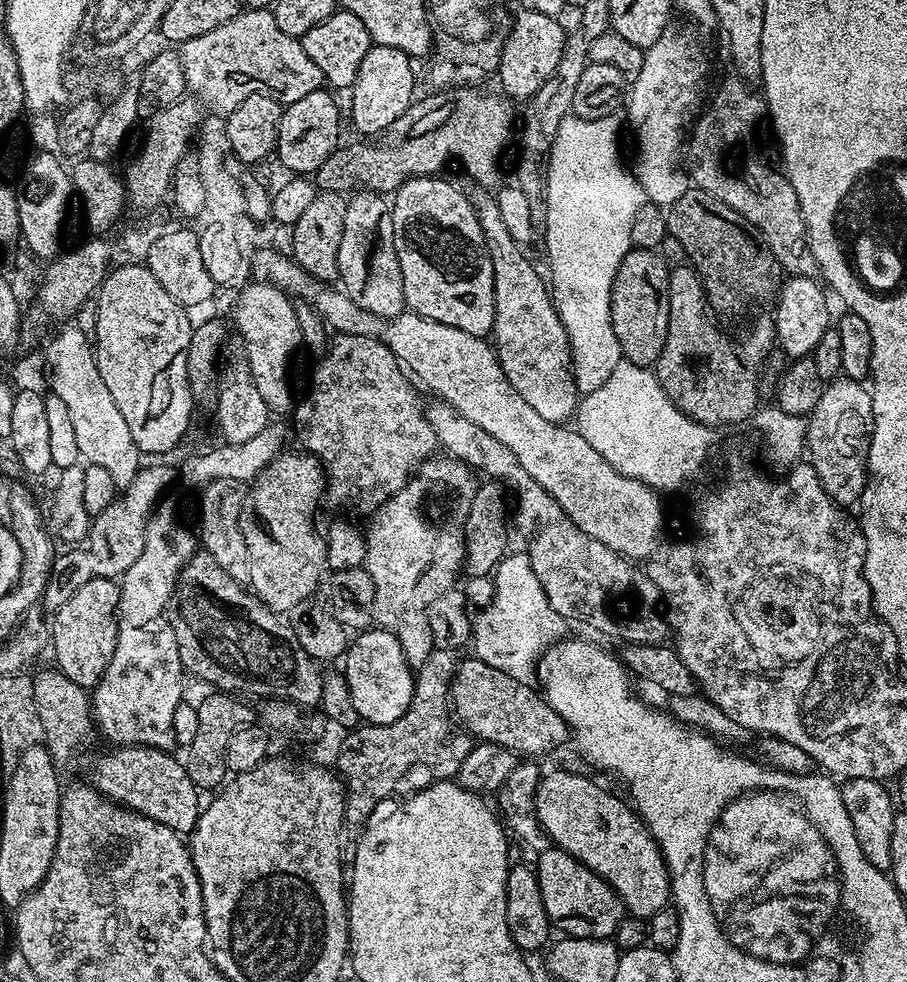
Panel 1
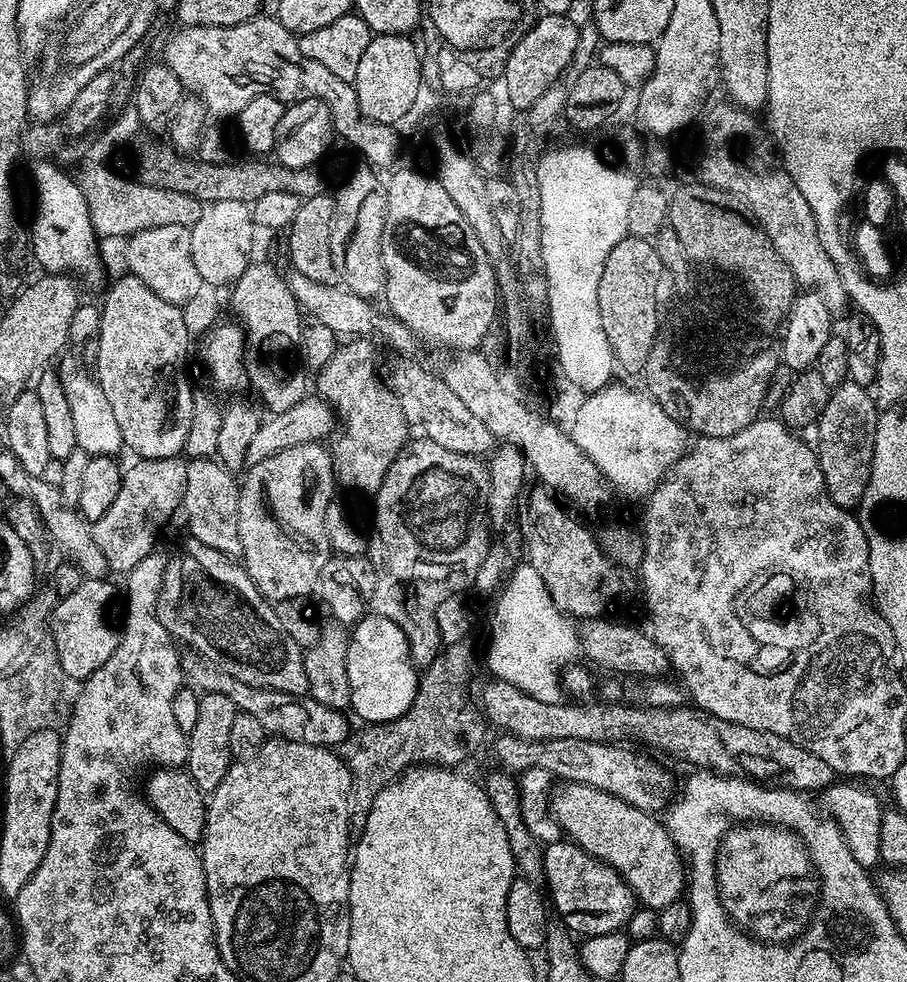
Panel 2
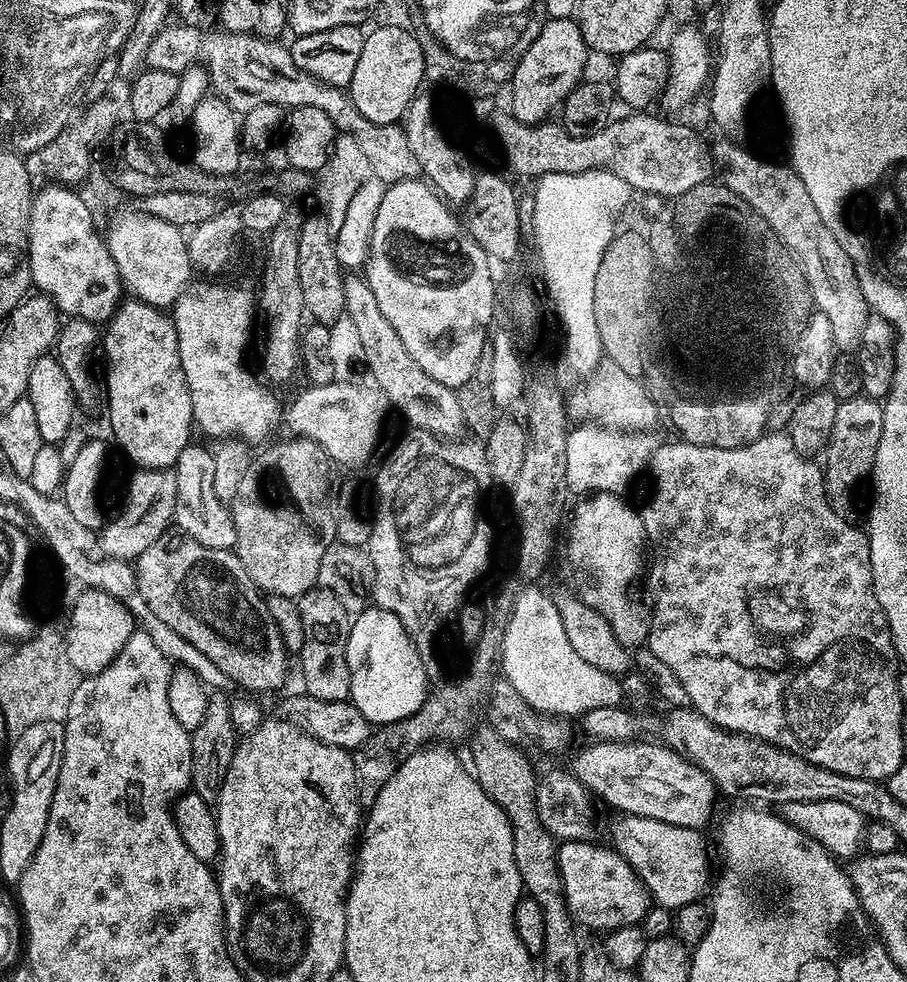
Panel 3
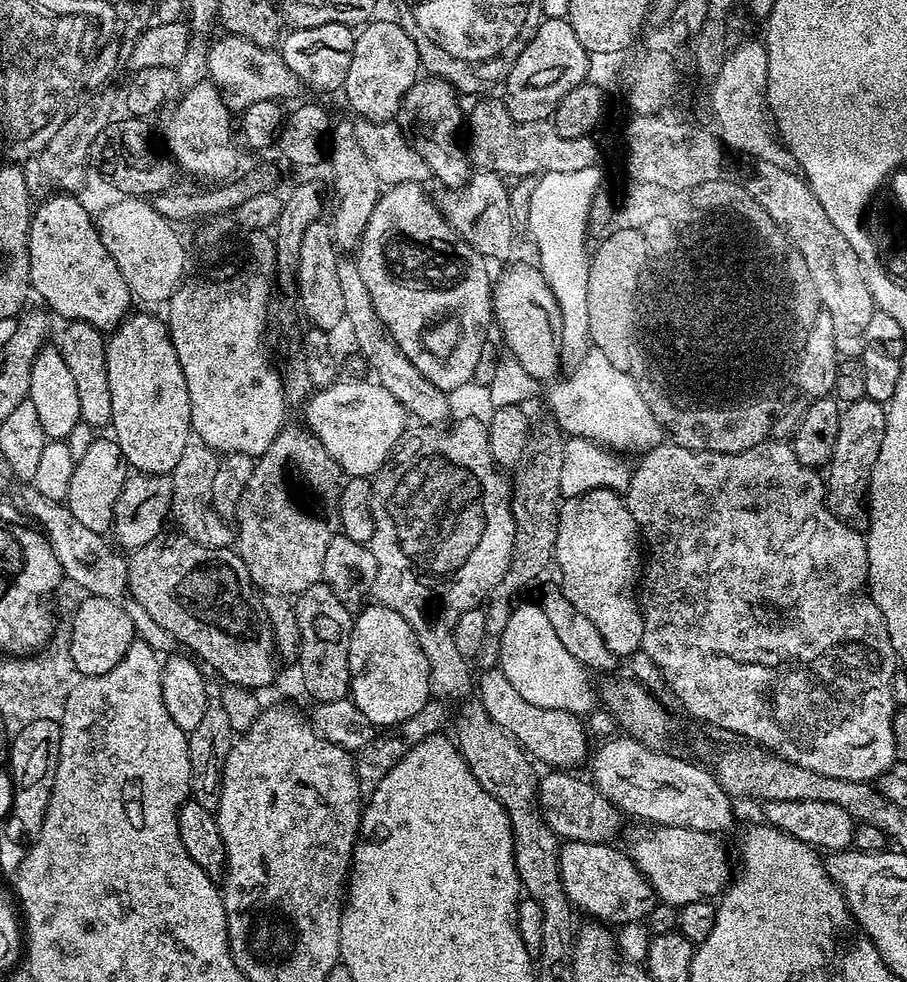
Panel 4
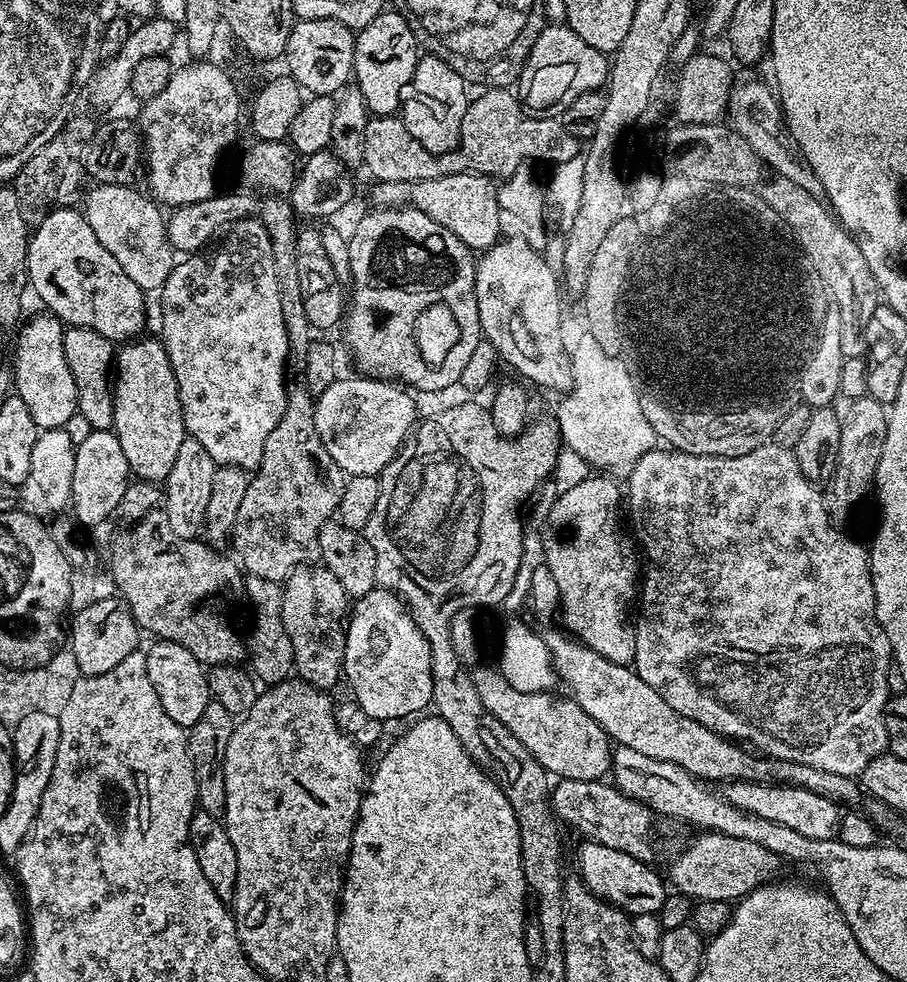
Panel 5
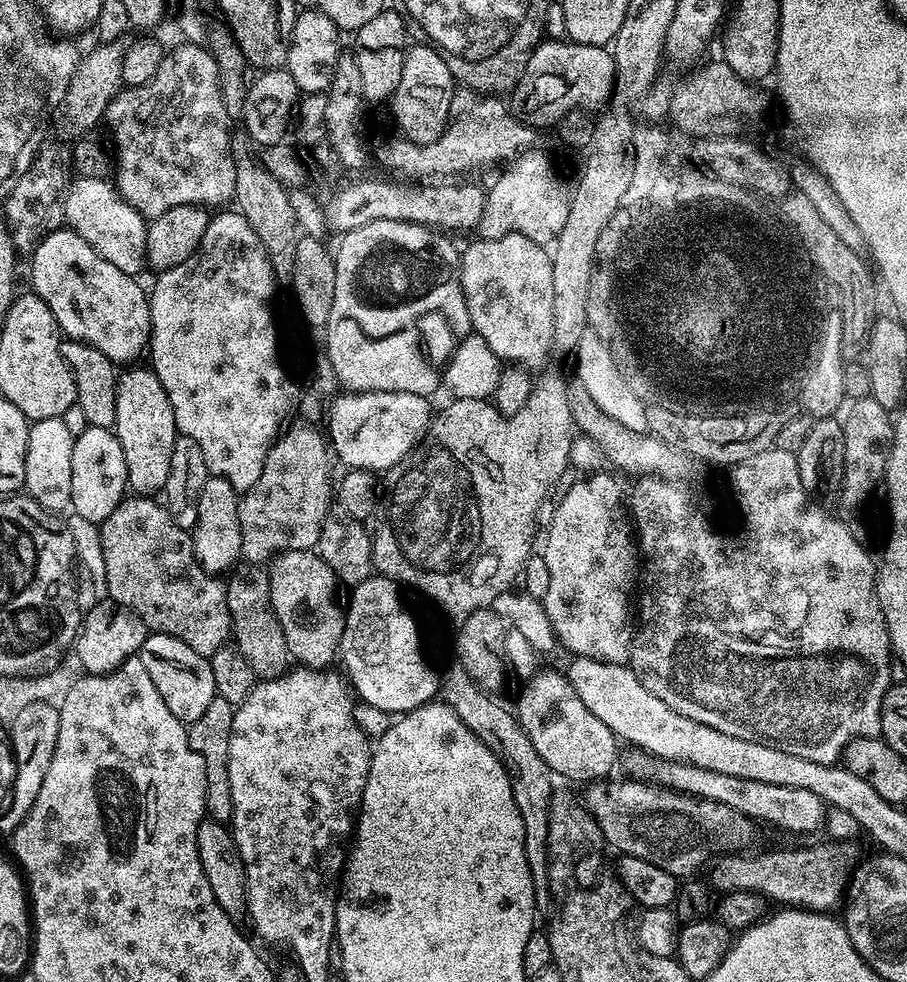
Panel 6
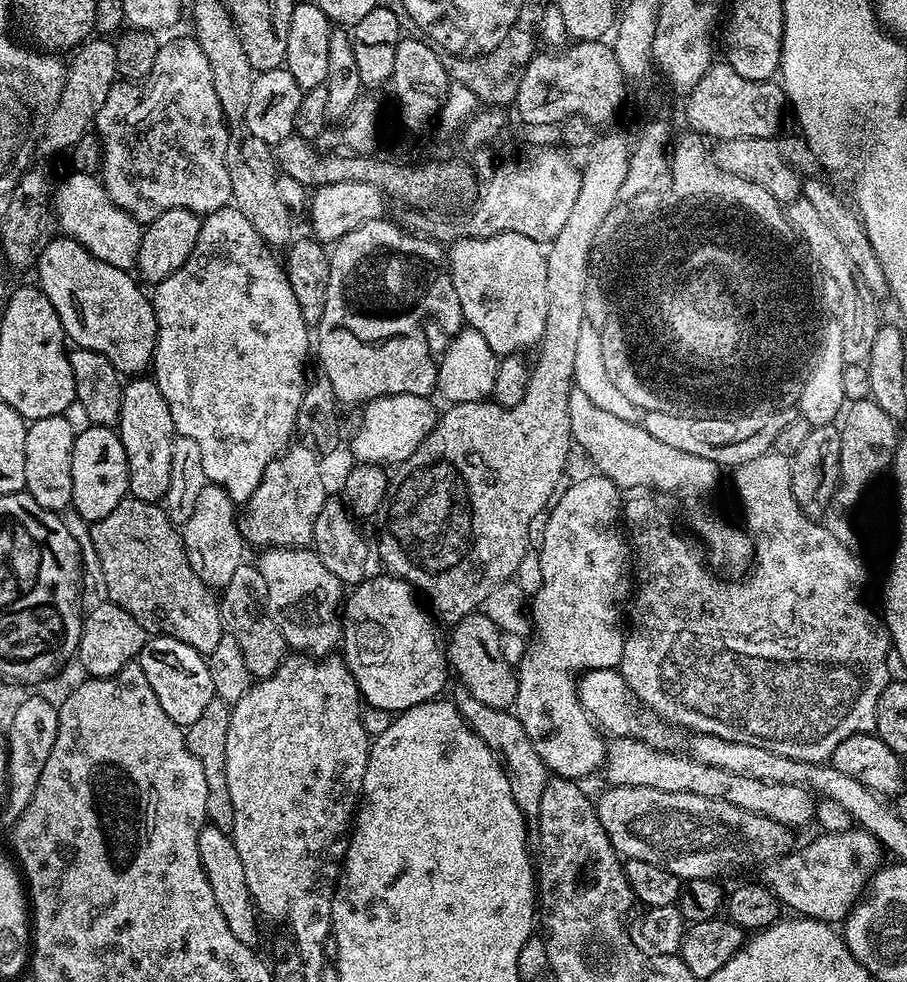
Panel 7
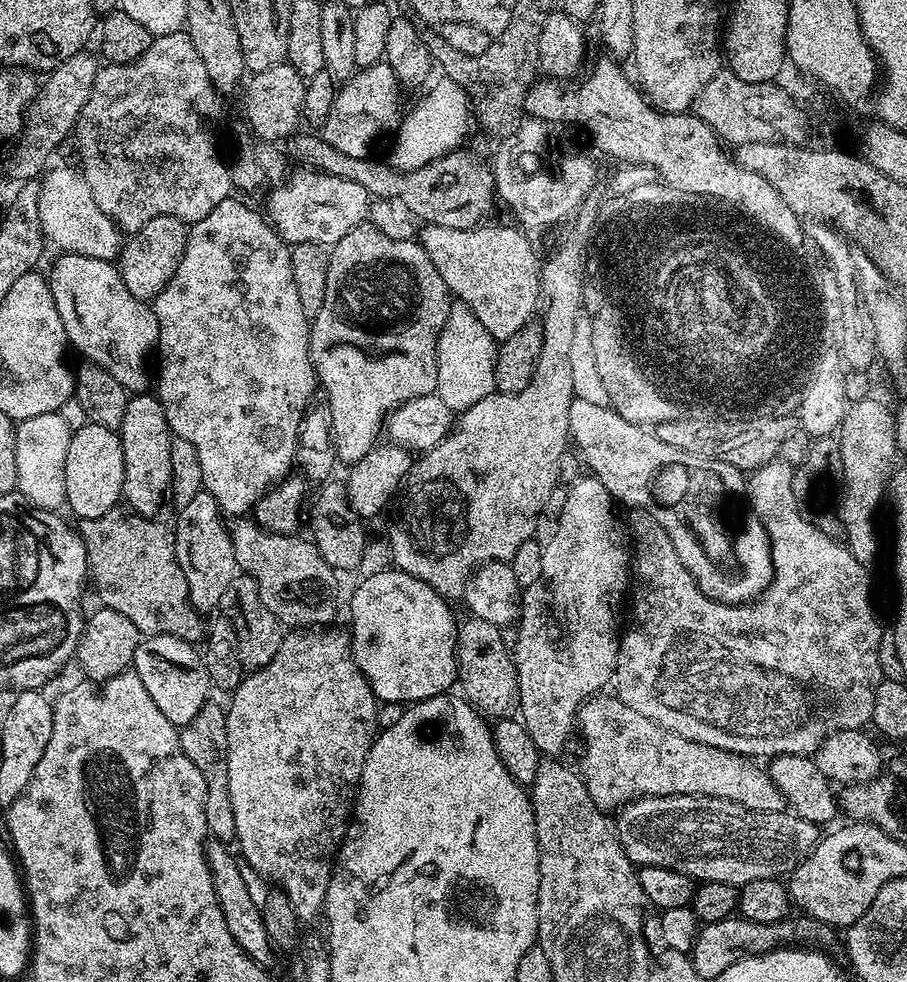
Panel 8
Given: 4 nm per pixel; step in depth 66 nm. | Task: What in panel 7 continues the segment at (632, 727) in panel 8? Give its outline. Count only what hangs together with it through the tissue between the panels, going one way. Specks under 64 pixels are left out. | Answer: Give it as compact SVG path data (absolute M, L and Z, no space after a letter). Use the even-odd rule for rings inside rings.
M616 738L606 748L606 773L608 784L646 786L667 792L702 794L706 798L718 798L722 802L738 804L742 810L770 818L787 828L799 830L803 824L812 824L816 814L816 800L809 789L790 786L782 782L762 782L758 778L742 778L730 770L718 770L718 766L706 766L687 754L650 746L644 740Z

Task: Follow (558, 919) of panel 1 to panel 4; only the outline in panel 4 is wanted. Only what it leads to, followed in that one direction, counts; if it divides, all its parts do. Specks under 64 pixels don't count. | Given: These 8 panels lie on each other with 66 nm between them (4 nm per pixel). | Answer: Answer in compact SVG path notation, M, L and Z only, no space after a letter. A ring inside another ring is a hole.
M569 840L560 845L560 873L568 901L573 909L582 911L608 926L647 921L650 910L658 903L654 886L638 870L623 847Z

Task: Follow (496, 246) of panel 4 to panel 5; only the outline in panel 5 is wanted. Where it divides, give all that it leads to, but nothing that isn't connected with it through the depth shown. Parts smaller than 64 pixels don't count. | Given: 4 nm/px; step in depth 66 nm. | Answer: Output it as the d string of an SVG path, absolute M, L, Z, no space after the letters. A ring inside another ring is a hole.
M459 172L442 178L430 178L418 182L376 182L371 185L373 205L376 208L402 208L410 207L422 210L438 226L446 226L450 234L454 234L473 253L483 254L492 248L502 236L502 225L500 218L499 198L497 196L497 185L489 177L480 176L477 172Z

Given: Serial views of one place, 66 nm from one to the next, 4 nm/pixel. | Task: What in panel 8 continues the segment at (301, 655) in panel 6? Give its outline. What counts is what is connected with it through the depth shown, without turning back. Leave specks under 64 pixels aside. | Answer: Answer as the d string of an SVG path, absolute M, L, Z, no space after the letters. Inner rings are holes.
M236 518L231 521L230 531L237 569L243 575L253 576L260 591L262 602L281 625L289 624L292 630L316 630L328 626L336 616L337 573L322 558L320 548L311 539L303 540L300 534L268 532L252 518Z

